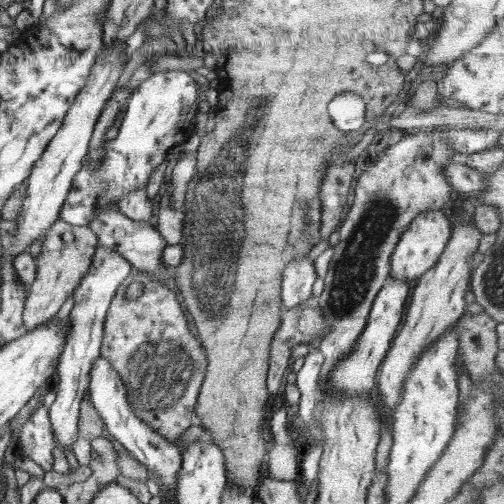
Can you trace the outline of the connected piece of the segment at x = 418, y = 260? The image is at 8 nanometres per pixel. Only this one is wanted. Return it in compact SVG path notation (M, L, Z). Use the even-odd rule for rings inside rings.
M428 210L418 214L408 228L402 233L400 241L394 247L392 260L390 261L390 276L398 278L398 280L415 280L430 270L438 262L438 258L442 256L442 252L450 240L451 223L448 217L444 215L442 210Z

